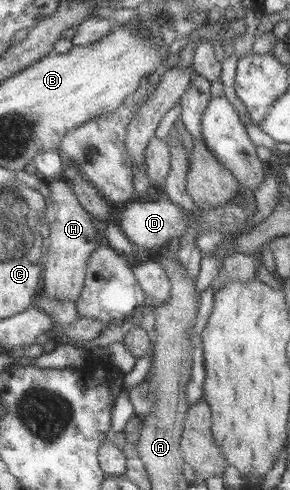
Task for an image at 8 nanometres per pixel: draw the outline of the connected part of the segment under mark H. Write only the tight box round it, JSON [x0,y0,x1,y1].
[42,177,100,302]

